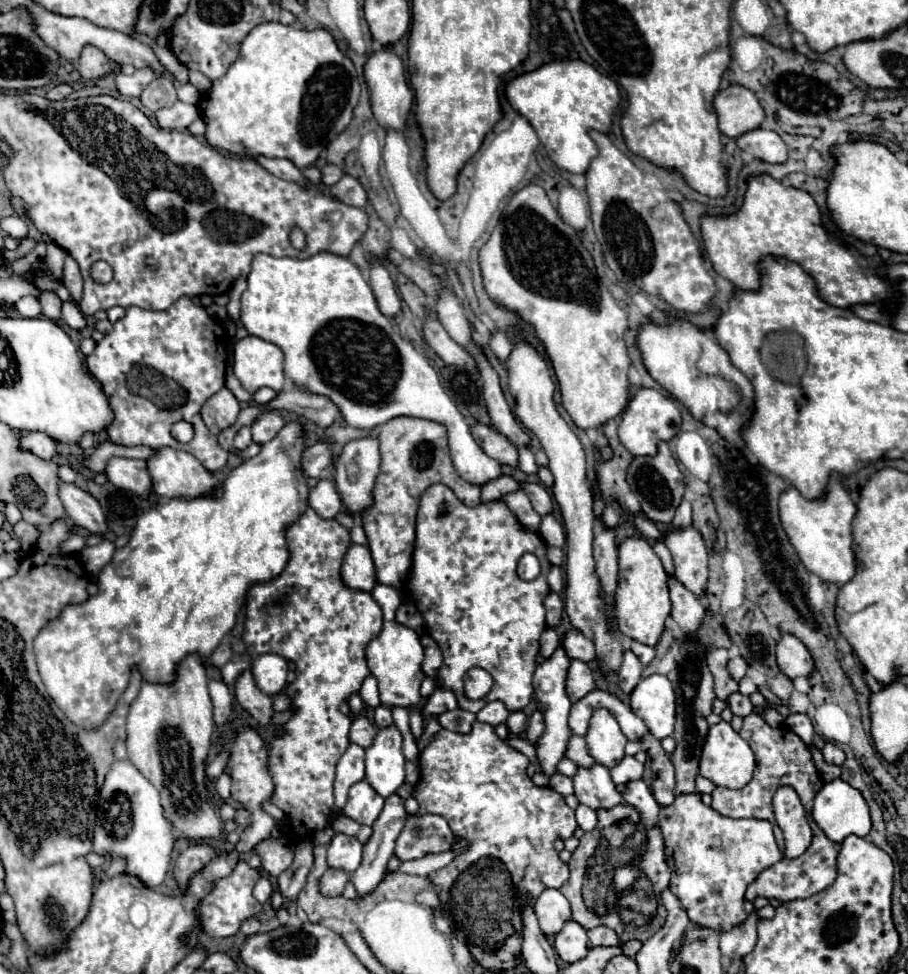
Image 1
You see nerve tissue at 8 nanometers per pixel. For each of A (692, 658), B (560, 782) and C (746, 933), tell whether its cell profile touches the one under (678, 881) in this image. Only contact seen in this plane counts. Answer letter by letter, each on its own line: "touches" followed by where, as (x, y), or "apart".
A: touches (685, 793)
B: apart
C: touches (741, 922)

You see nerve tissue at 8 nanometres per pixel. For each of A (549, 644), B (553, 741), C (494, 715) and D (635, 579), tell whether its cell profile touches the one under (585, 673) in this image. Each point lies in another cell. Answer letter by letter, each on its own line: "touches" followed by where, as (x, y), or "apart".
A: apart
B: touches (567, 682)
C: apart
D: apart

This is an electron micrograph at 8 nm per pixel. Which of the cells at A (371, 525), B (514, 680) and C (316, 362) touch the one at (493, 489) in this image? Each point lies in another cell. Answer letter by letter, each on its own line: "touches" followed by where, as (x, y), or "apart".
A: touches (480, 494)
B: touches (493, 500)
C: touches (491, 479)

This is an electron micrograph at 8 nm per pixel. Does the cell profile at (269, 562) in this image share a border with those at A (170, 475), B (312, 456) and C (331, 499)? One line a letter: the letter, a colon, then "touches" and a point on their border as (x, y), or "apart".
A: touches (197, 496)
B: touches (300, 465)
C: touches (307, 497)

